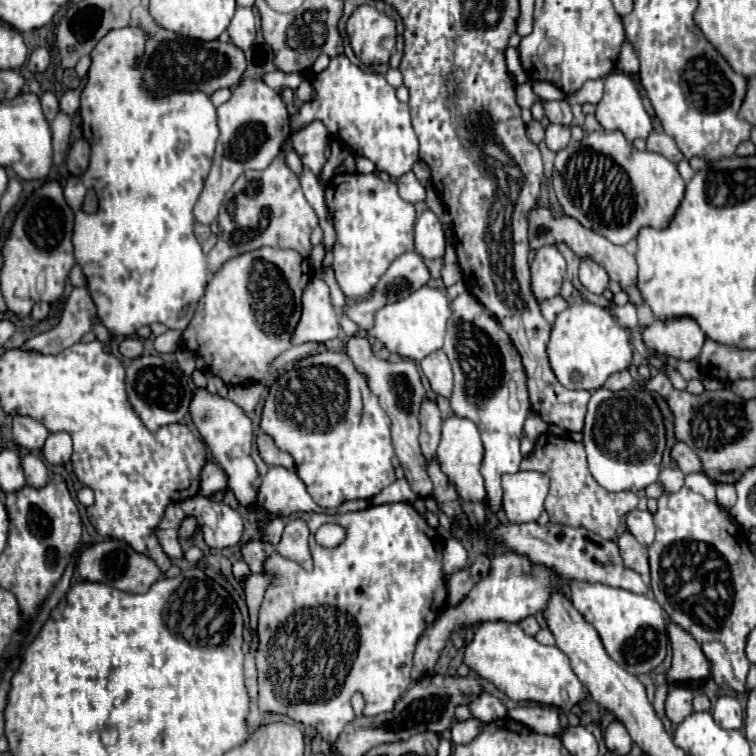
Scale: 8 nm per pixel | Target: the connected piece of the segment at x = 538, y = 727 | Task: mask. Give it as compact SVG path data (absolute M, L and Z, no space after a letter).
M519 706L519 708L509 710L507 716L519 724L531 728L537 734L557 736L561 732L559 714L549 706Z

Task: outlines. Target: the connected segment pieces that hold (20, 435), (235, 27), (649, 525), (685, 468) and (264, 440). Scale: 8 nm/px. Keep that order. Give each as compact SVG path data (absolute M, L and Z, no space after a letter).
M13 416L11 432L13 432L15 442L21 448L27 448L27 450L33 450L33 452L39 450L49 436L47 428L41 422L33 420L31 416Z
M237 8L227 32L231 36L231 42L237 48L241 48L241 50L251 48L251 44L255 40L255 16L253 16L253 10L251 8Z
M641 510L629 512L627 514L627 528L643 548L649 548L653 544L655 524L653 524L653 516L649 512L641 512Z
M675 442L675 446L671 448L671 458L677 462L677 468L685 474L689 472L701 472L701 460L697 458L697 454L683 442Z
M261 432L261 434L257 436L257 448L259 448L261 458L263 458L269 466L283 466L283 468L287 468L287 470L295 470L293 458L291 458L287 452L279 450L269 434Z

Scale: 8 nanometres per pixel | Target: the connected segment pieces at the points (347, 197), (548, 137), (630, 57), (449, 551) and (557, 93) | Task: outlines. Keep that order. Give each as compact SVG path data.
M357 172L333 176L325 188L325 202L337 230L333 246L335 278L347 296L347 306L357 304L371 292L397 256L413 250L413 224L417 212L411 202L405 202L397 194L393 180Z
M549 124L545 130L545 144L549 146L549 150L557 152L561 148L565 148L571 140L571 132L569 126L561 126L561 124Z
M625 40L625 44L621 46L621 54L619 54L619 60L617 60L617 68L621 68L623 72L627 72L627 74L633 74L633 78L637 80L639 76L639 60L637 60L637 56L635 56L635 50L633 50L633 46L629 44L629 40Z
M449 538L443 548L443 572L445 576L451 576L453 572L461 570L467 564L467 550L455 540Z
M535 82L533 90L545 100L565 100L565 94L557 86L553 86L549 82Z

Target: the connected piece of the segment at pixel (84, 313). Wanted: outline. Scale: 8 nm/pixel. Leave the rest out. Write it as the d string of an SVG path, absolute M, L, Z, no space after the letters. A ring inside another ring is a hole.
M73 288L59 324L49 332L29 338L21 346L21 350L41 352L41 354L63 352L65 348L79 342L81 336L91 332L93 316L95 316L95 304L89 292L85 288Z

